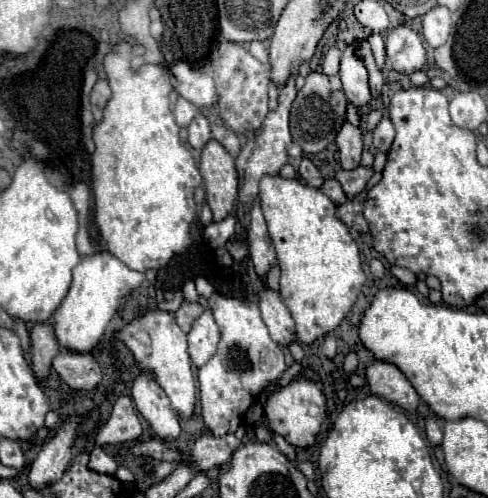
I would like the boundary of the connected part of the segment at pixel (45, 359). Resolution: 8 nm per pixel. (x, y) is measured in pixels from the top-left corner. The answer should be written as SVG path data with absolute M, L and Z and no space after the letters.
M35 324L31 330L31 370L41 382L51 372L51 360L59 352L59 344L53 336L53 328L47 324Z

